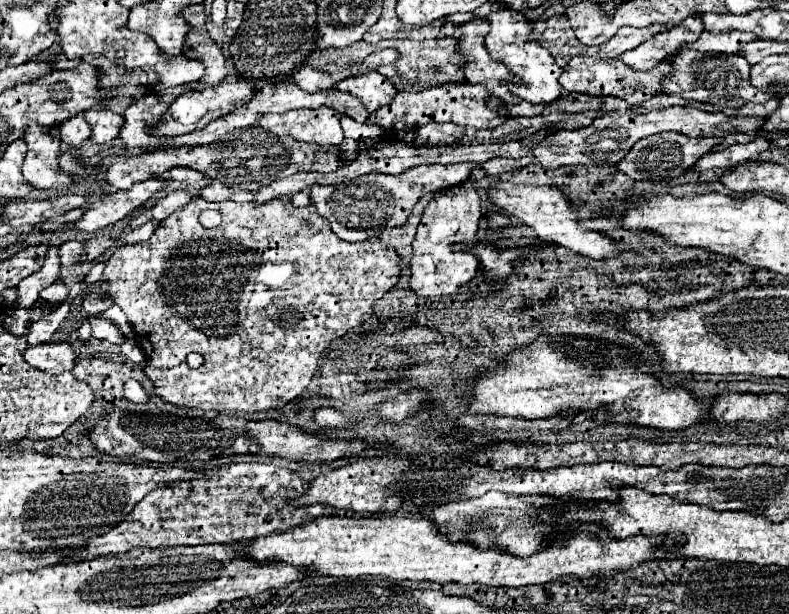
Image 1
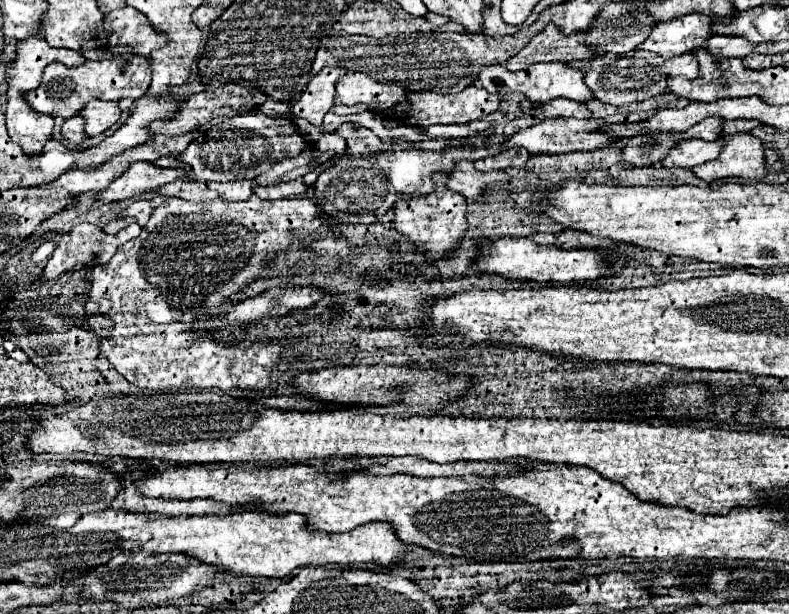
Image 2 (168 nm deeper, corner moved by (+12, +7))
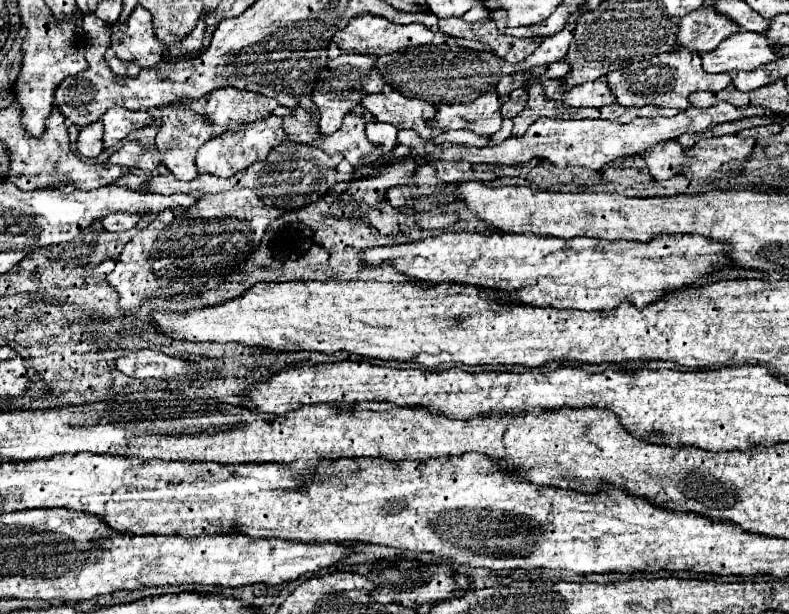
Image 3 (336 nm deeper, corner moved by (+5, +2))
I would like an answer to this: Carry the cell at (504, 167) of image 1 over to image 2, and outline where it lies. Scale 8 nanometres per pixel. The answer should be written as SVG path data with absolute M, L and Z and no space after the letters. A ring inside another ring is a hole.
M513 147L513 149L509 149L509 151L503 151L501 155L475 161L473 165L475 165L475 169L479 169L479 171L491 171L491 169L507 169L507 167L523 165L527 159L529 159L529 153L527 153L525 149Z

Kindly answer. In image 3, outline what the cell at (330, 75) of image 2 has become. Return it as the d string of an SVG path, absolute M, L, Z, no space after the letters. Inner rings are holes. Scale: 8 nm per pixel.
M342 52L338 58L334 58L330 62L332 64L326 70L322 70L322 74L316 82L316 88L312 92L312 102L316 104L316 108L320 112L320 124L318 126L320 126L322 134L336 132L342 124L342 118L356 104L360 104L362 94L376 94L376 92L382 92L382 88L384 88L384 80L374 70L374 58L372 56Z

